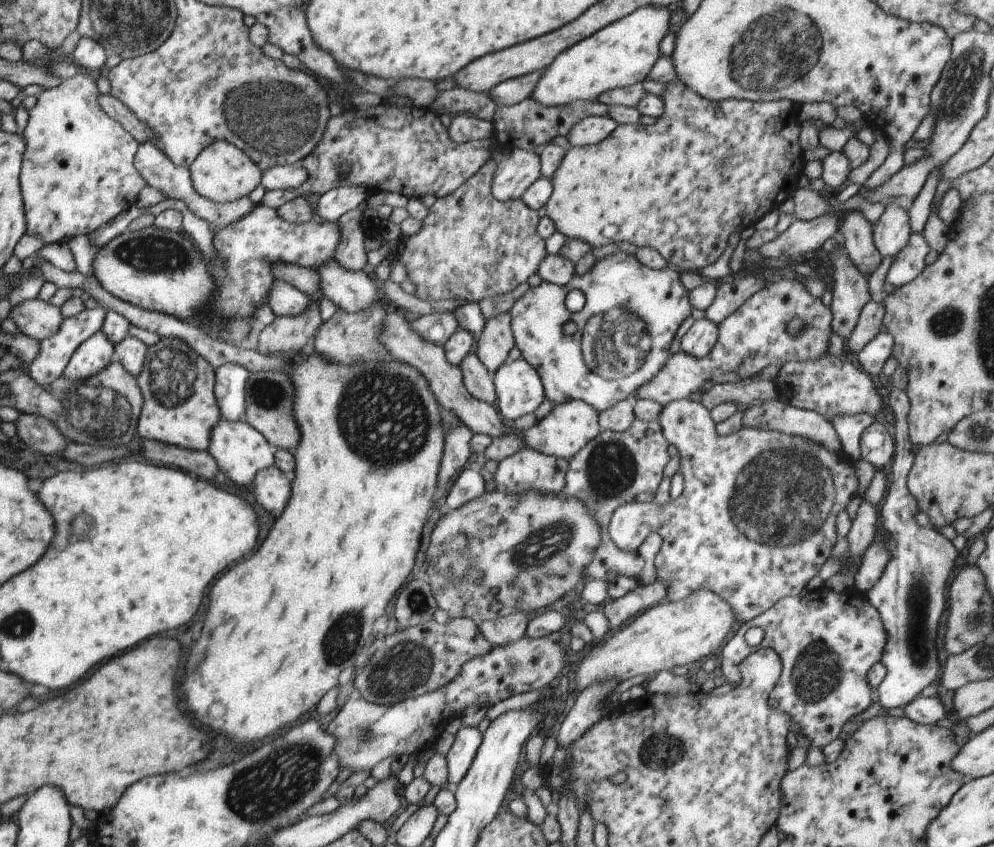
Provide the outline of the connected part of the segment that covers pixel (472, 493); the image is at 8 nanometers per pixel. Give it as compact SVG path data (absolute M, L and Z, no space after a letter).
M464 469L452 484L447 499L443 503L444 509L451 512L456 508L461 508L462 504L466 504L474 498L480 498L484 494L484 490L486 490L486 484L480 473Z

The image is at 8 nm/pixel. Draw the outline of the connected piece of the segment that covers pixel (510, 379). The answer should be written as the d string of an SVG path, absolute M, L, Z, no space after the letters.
M522 357L504 363L495 371L493 381L498 410L508 420L532 414L544 402L545 392L538 372Z

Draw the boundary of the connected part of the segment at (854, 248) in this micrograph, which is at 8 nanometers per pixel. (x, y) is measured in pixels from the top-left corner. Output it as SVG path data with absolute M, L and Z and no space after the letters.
M841 210L839 240L846 248L846 254L864 275L875 271L883 256L873 240L873 224L860 211Z

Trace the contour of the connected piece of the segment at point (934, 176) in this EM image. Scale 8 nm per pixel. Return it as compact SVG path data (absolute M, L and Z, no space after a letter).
M938 164L930 174L928 180L922 187L920 194L915 198L913 205L909 209L909 224L911 232L923 232L928 216L930 216L931 205L933 202L940 178L940 170L944 164Z

